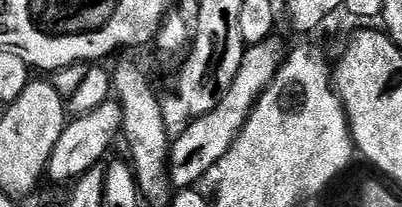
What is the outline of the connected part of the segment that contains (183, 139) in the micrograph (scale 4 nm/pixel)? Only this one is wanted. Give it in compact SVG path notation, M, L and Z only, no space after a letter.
M271 36L266 41L256 45L248 45L244 48L241 67L221 103L213 107L204 117L196 117L190 123L191 126L172 140L167 154L167 174L171 176L172 186L182 191L198 186L199 180L206 173L210 174L218 165L222 157L227 154L227 149L235 140L239 132L243 130L243 124L251 113L259 96L267 89L267 85L275 78L275 72L282 67L285 60L285 48L277 39L278 36Z

